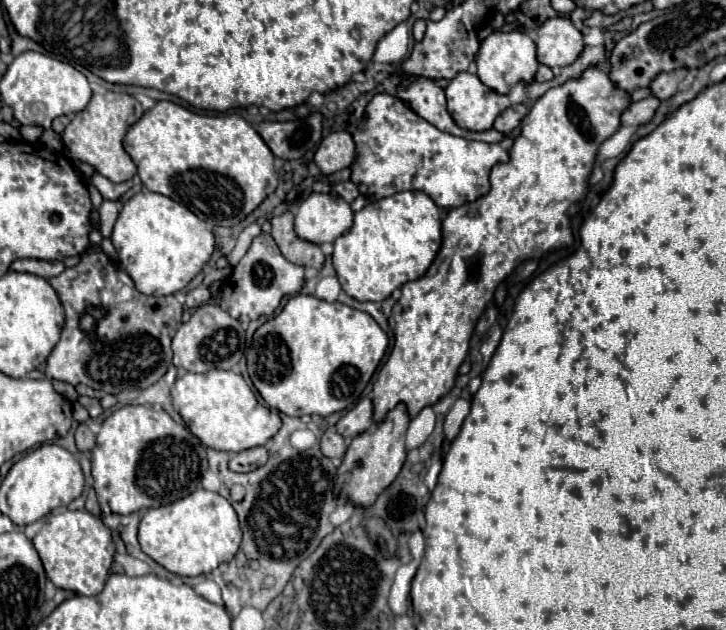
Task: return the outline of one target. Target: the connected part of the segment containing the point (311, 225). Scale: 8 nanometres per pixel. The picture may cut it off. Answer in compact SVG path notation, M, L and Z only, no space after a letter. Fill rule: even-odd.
M311 192L295 210L297 236L313 244L333 242L351 226L351 206L341 196L331 192Z

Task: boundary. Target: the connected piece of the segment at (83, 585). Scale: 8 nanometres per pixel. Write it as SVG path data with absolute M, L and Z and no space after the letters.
M85 509L61 510L63 514L51 514L43 528L33 538L33 544L41 556L45 572L49 580L63 590L71 590L83 596L97 596L107 578L109 568L115 556L115 544L111 538L111 530L101 522L101 518L93 516Z

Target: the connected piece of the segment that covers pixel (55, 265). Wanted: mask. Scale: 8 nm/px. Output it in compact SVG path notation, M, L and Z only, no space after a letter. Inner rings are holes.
M27 258L27 260L15 260L11 264L11 270L15 272L29 272L29 274L37 274L41 278L53 278L53 276L59 276L65 266L63 262L55 260L55 262L49 262L49 260L33 260L33 258Z

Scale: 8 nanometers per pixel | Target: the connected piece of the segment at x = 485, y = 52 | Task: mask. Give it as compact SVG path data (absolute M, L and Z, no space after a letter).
M491 32L479 48L477 54L477 76L483 84L497 90L499 94L509 94L509 90L519 84L521 80L533 82L537 72L537 56L535 56L535 42L525 32Z

